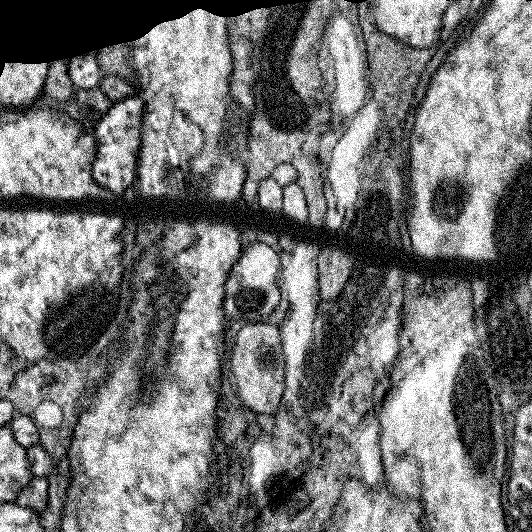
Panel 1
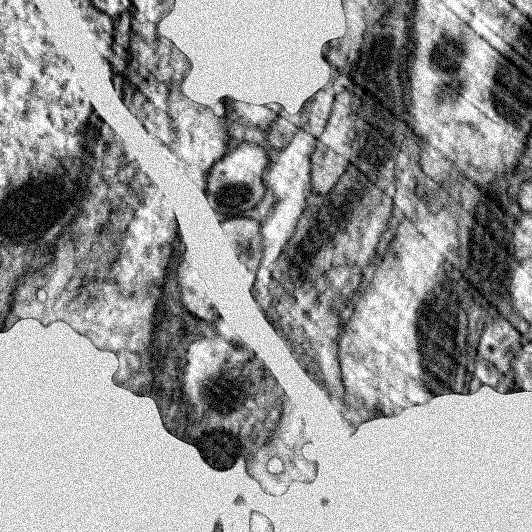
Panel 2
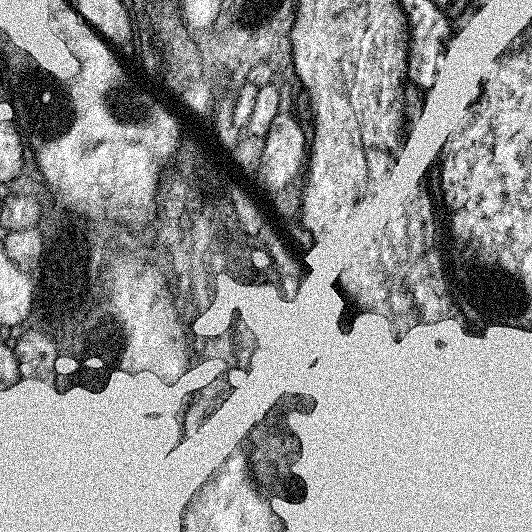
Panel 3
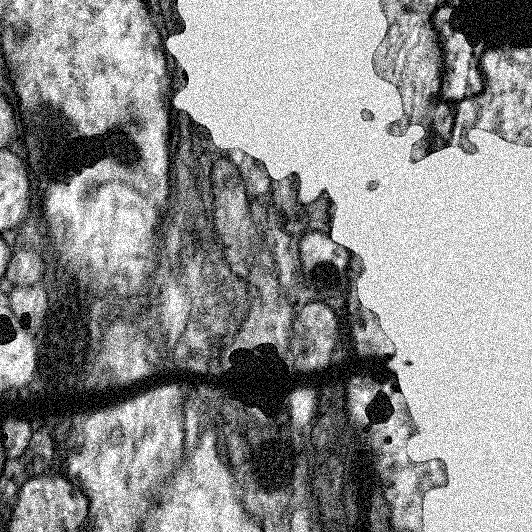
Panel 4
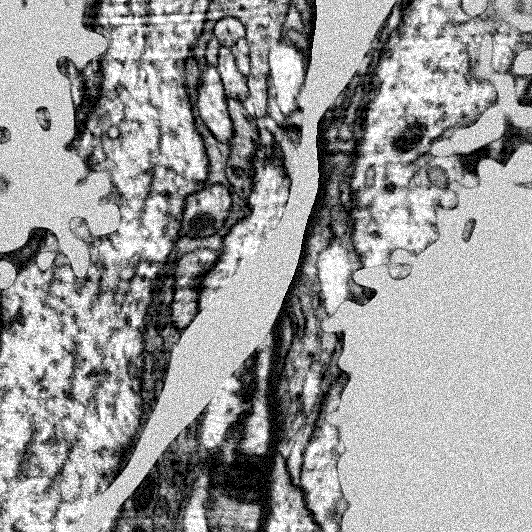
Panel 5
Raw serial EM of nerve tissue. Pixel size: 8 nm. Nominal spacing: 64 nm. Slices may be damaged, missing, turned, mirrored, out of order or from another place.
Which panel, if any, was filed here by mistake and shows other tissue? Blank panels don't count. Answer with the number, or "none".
none

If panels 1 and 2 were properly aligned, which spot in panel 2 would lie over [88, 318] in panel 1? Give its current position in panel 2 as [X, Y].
[45, 202]

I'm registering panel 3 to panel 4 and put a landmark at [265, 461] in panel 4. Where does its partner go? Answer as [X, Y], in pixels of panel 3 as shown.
[296, 492]

